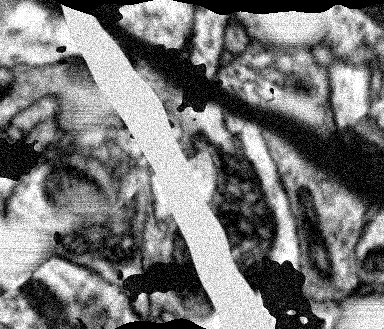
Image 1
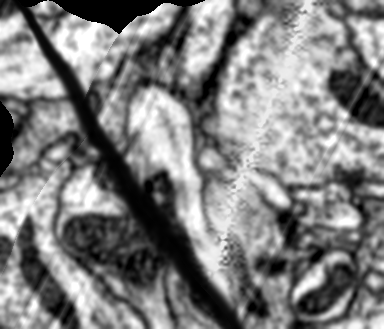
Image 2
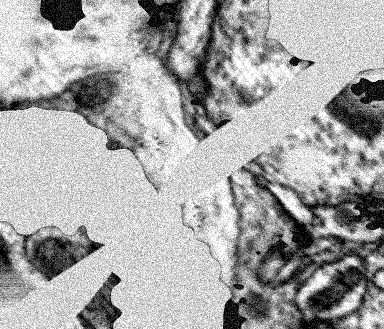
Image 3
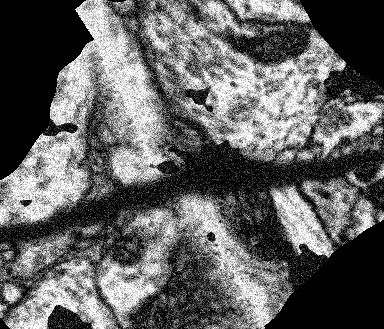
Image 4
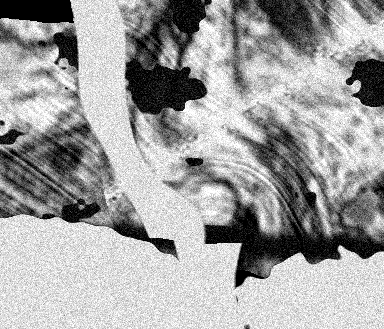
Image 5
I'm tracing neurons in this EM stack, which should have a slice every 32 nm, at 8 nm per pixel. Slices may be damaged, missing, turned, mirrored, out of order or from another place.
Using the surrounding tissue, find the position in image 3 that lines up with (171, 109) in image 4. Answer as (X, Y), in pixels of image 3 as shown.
(208, 71)

